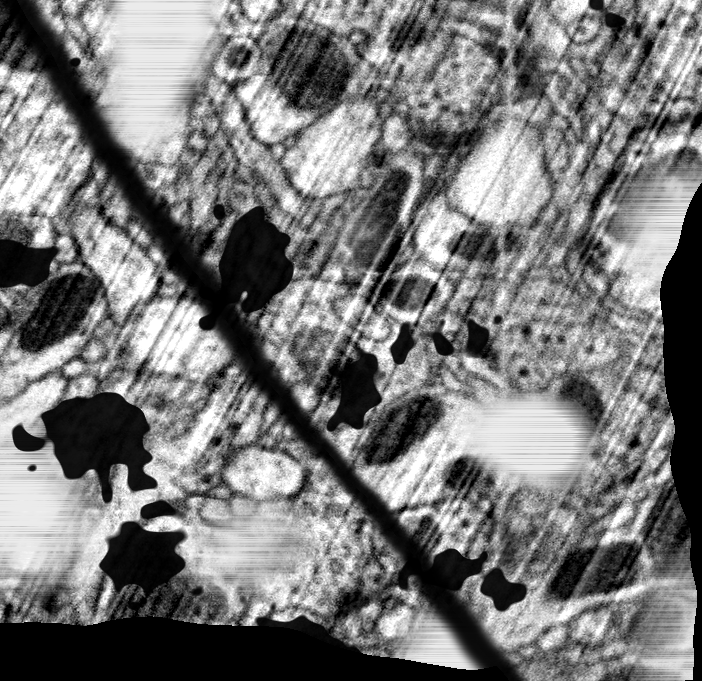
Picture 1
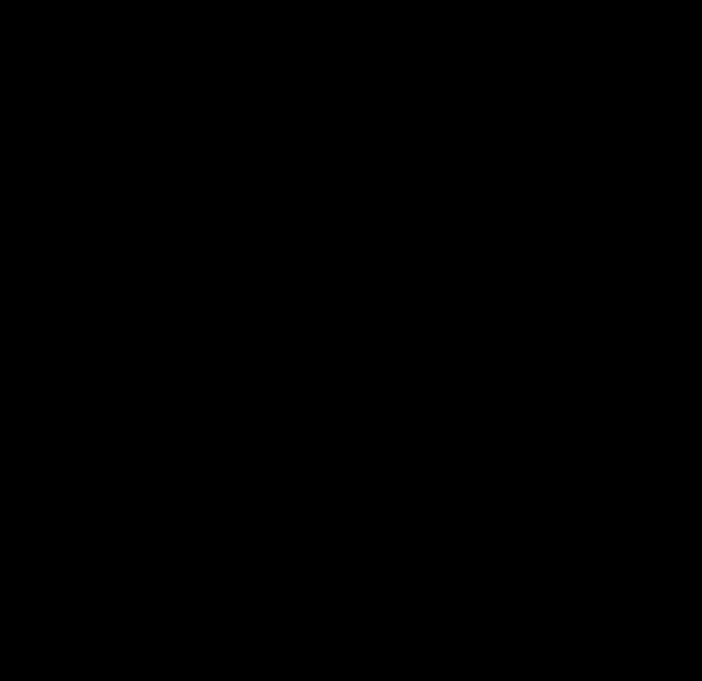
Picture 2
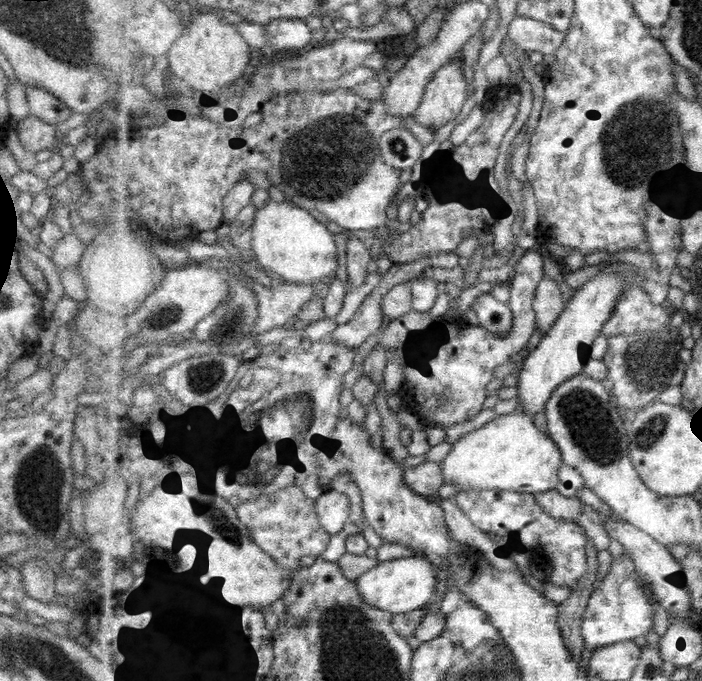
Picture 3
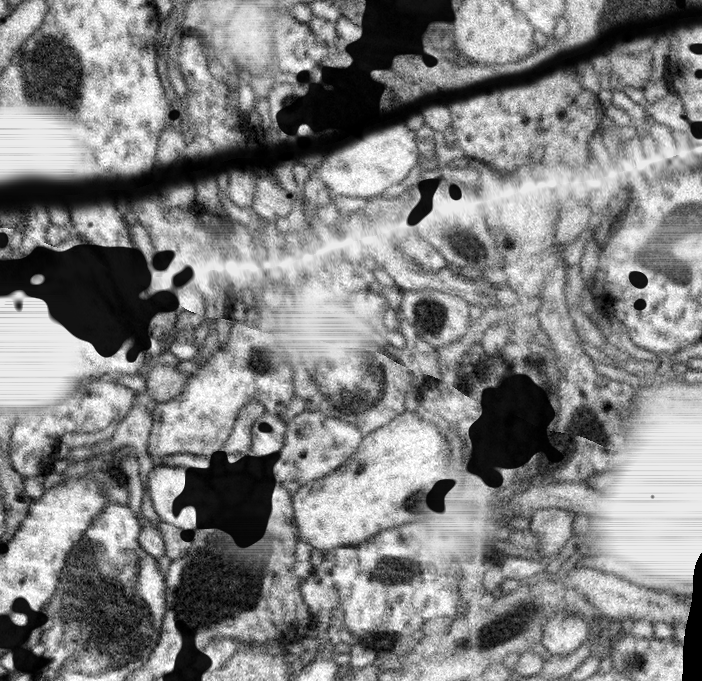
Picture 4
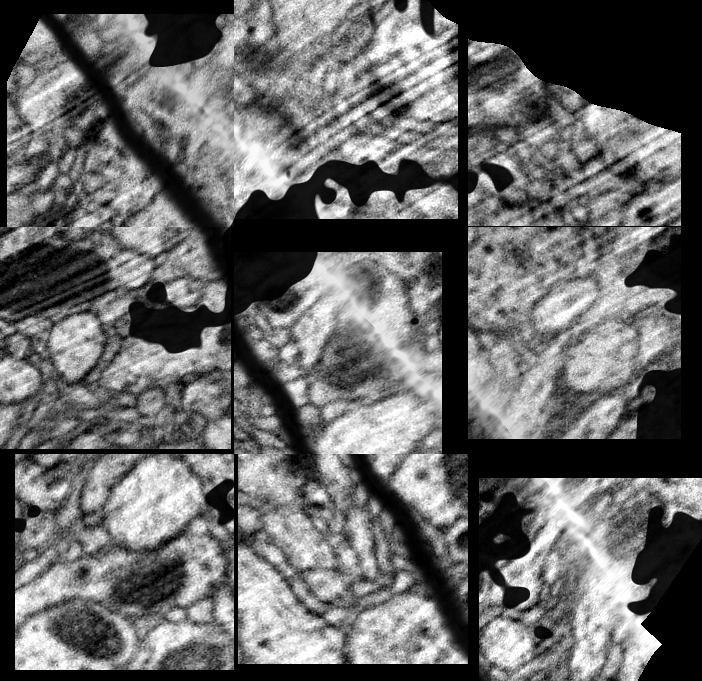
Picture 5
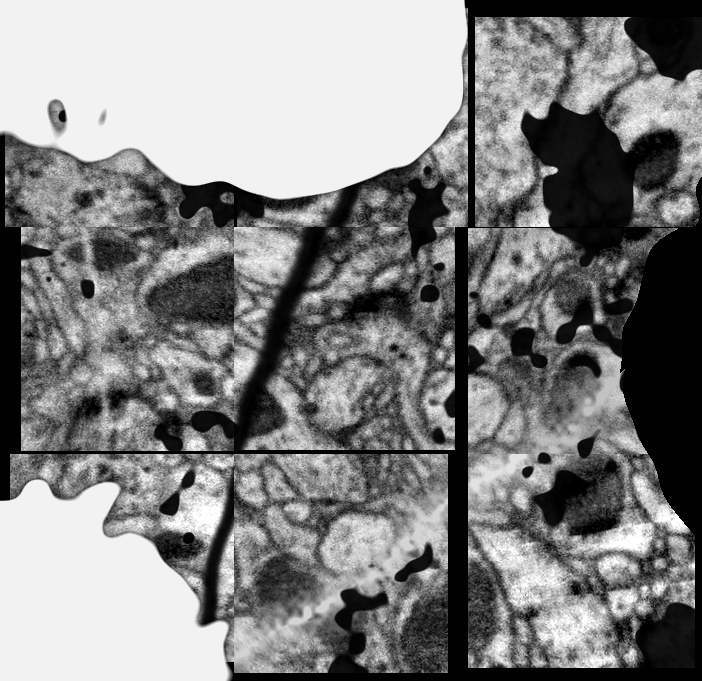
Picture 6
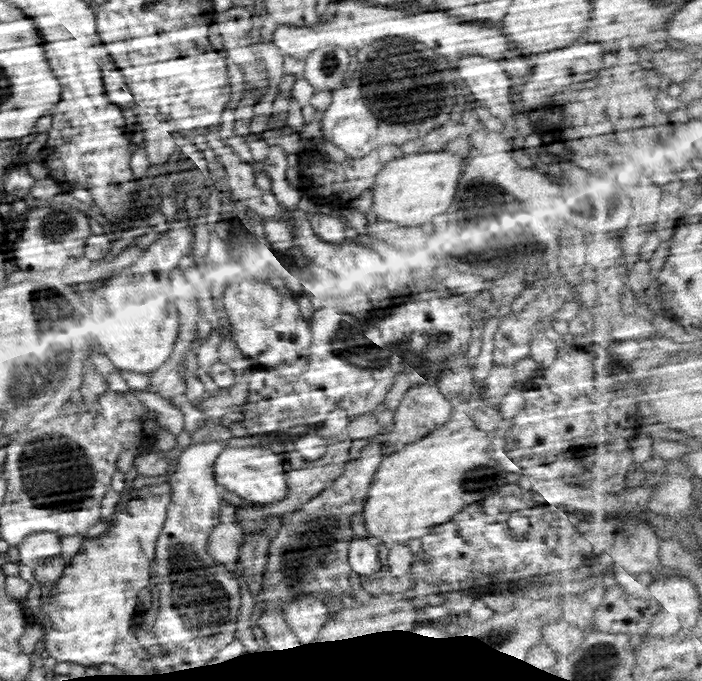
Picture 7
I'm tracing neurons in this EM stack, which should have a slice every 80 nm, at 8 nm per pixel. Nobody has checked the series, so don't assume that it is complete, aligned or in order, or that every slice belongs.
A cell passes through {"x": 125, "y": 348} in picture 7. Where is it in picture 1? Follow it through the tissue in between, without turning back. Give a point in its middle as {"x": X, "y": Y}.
{"x": 168, "y": 336}

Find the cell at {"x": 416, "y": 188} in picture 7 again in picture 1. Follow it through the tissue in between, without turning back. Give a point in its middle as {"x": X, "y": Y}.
{"x": 327, "y": 157}

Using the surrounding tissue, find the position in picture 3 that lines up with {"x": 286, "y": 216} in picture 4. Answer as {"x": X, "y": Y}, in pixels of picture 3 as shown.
{"x": 377, "y": 313}

